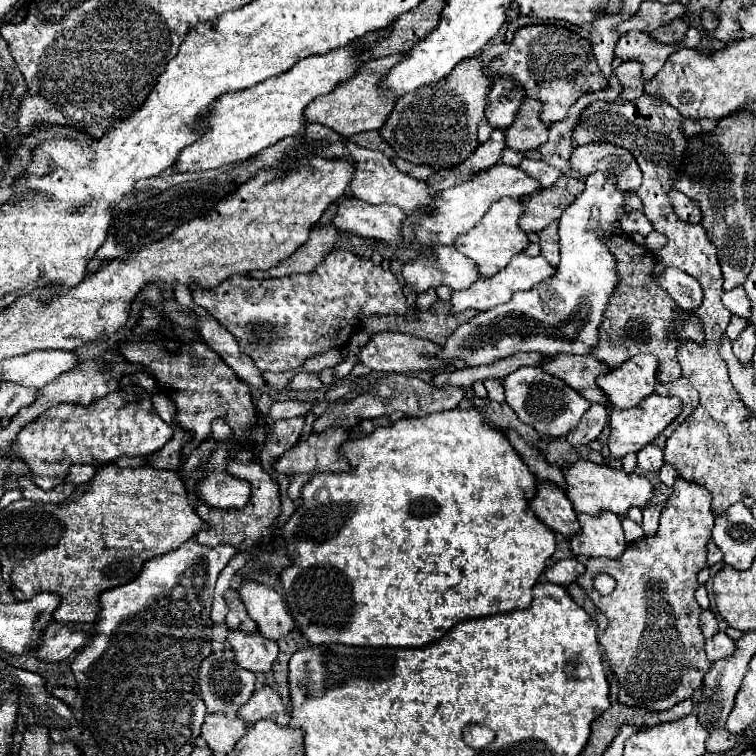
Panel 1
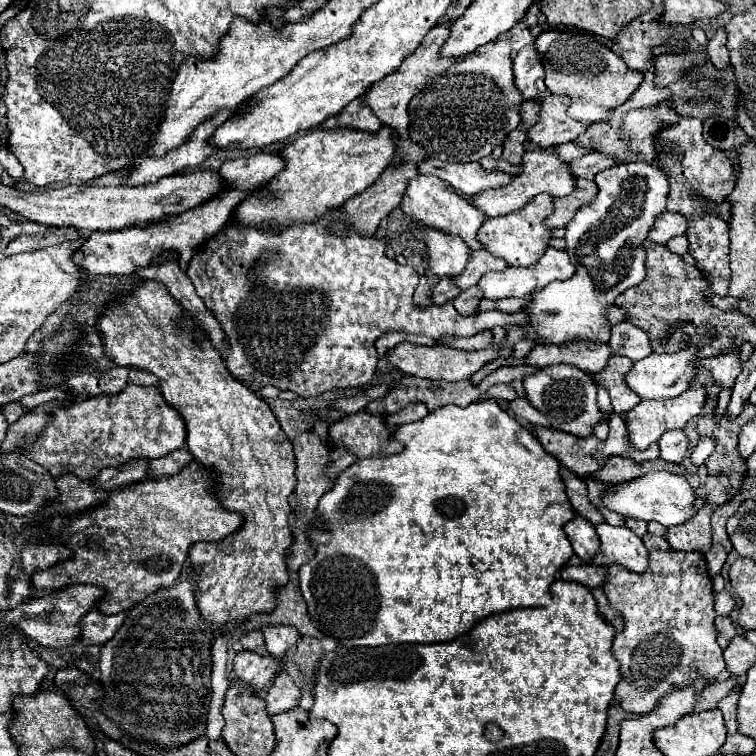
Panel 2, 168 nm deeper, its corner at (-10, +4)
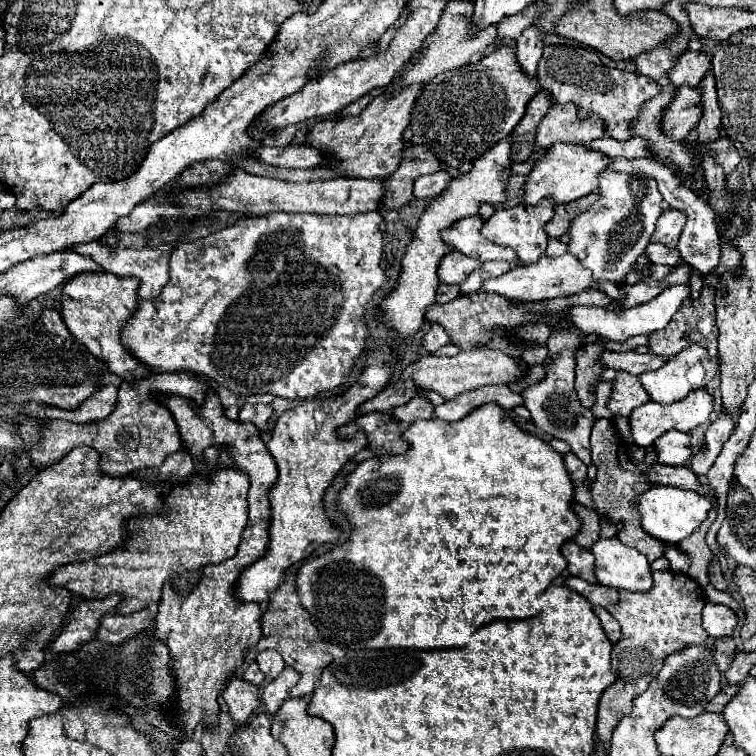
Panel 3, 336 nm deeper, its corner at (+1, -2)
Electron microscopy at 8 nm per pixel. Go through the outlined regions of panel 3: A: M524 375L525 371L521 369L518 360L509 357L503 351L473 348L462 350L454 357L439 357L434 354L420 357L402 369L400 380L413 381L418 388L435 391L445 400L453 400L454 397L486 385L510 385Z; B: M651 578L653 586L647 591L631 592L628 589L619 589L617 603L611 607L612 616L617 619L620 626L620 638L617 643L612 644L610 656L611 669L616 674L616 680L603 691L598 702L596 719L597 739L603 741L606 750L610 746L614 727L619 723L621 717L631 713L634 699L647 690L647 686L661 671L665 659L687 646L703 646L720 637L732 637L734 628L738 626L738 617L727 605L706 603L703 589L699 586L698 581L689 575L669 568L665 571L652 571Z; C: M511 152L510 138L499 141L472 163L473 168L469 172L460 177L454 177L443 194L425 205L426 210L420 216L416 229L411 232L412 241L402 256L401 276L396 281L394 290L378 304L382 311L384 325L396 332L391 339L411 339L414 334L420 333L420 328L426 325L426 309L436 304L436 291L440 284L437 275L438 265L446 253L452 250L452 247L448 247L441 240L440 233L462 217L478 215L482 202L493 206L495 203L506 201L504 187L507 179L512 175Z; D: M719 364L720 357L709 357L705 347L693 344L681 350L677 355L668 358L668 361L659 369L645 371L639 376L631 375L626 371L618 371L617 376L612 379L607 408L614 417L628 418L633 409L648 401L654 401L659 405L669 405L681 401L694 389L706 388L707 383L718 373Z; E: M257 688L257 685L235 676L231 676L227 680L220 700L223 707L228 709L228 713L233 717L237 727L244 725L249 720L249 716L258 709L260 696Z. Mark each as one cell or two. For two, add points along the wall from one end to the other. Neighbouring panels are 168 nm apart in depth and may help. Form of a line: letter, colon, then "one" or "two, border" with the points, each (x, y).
A: one
B: two, border (706, 603), (702, 607), (701, 623), (711, 640)
C: one
D: two, border (638, 376), (637, 379), (650, 400)
E: one

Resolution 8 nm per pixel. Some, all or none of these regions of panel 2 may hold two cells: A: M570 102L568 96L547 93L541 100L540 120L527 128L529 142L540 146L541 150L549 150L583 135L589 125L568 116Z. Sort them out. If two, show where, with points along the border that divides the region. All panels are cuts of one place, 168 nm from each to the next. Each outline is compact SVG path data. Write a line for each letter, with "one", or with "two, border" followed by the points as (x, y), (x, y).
A: one

